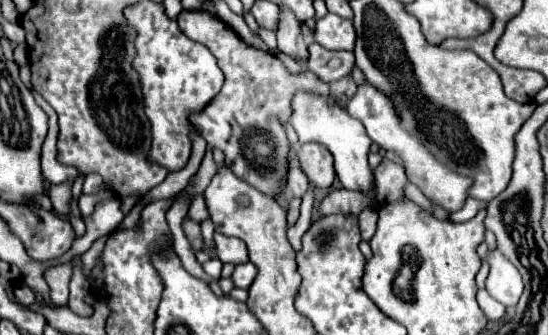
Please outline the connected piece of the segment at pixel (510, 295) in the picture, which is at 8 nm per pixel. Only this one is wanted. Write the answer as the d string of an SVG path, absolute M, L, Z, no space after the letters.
M495 248L487 254L489 276L487 276L487 292L505 306L515 306L519 296L523 294L523 280L519 270Z

